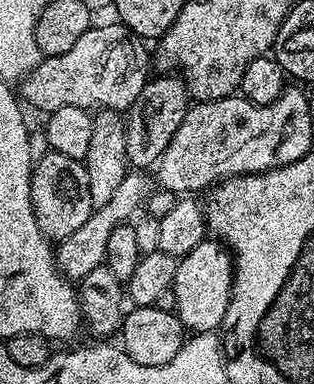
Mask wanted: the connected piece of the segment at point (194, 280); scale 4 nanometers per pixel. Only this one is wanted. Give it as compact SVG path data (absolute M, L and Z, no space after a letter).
M207 238L191 250L191 254L180 257L175 270L175 282L171 289L172 307L181 319L181 325L190 333L216 333L220 329L223 318L227 314L229 299L233 296L233 258L232 255L216 239Z

